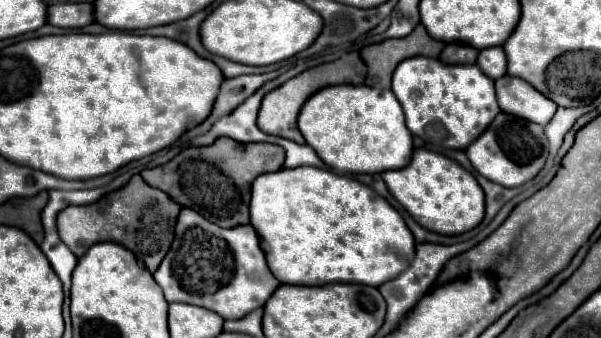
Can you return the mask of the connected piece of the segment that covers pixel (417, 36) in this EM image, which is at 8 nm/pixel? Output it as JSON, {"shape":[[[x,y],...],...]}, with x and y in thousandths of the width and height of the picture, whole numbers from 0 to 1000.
{"shape":[[[694,74],[684,104],[667,115],[641,115],[634,127],[621,127],[601,145],[601,169],[611,192],[611,234],[607,251],[647,263],[651,257],[651,222],[657,198],[681,175],[681,169],[730,169],[737,145],[737,127],[717,115],[704,74]]]}

